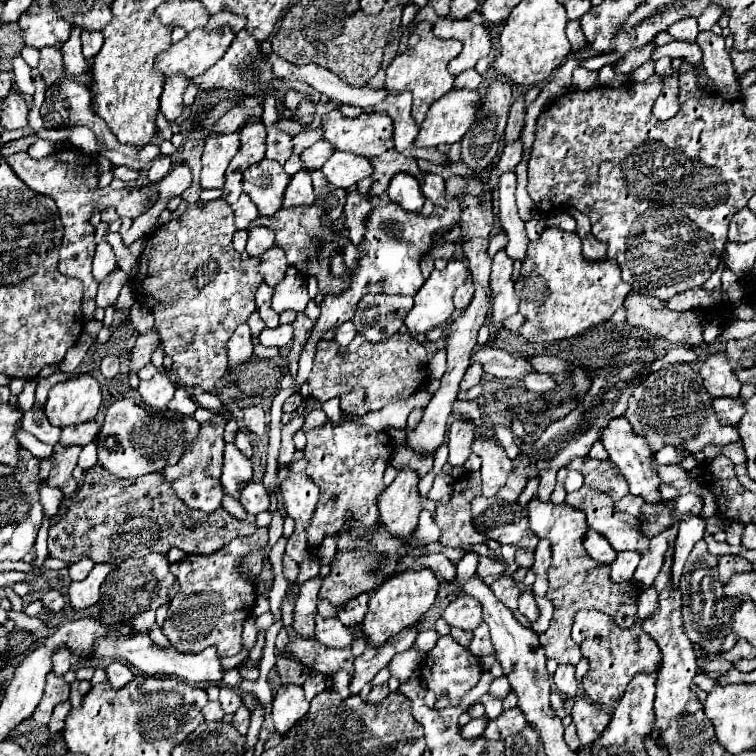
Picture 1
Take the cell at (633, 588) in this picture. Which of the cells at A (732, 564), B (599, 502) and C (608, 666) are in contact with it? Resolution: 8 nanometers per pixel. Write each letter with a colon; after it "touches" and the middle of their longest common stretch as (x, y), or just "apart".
A: apart
B: touches (580, 510)
C: touches (602, 612)

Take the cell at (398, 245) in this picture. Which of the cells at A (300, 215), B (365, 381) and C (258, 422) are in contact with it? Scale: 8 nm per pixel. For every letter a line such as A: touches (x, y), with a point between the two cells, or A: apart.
A: touches (344, 289)
B: touches (313, 360)
C: touches (267, 424)

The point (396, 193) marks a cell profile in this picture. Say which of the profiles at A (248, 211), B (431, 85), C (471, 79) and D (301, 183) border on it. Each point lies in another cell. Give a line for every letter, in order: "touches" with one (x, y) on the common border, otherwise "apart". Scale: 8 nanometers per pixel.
A: apart
B: apart
C: apart
D: apart

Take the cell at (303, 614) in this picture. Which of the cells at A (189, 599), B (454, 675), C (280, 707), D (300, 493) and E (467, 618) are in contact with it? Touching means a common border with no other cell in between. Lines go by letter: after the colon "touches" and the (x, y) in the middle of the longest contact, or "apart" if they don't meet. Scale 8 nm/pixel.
A: apart
B: apart
C: apart
D: apart
E: apart

